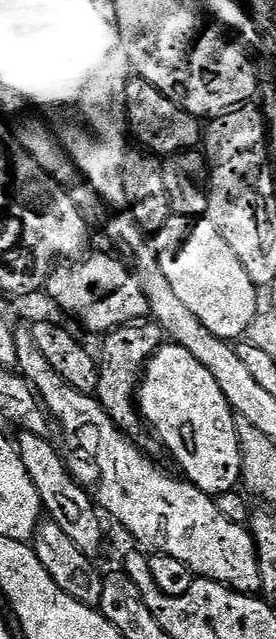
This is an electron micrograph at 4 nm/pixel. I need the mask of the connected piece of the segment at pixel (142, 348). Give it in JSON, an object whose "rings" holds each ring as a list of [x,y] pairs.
{"rings":[[[145,319],[103,334],[102,341],[104,341],[104,346],[98,349],[100,370],[98,371],[98,387],[94,396],[106,411],[106,415],[110,415],[112,422],[123,431],[125,437],[135,441],[141,449],[151,450],[153,438],[146,428],[144,418],[140,416],[138,390],[148,358],[166,343],[164,328],[156,321]]]}

